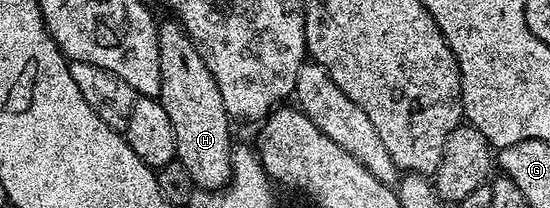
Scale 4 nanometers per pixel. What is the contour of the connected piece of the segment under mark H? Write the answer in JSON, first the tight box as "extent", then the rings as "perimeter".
{"extent":[156,20,232,192],"perimeter":[[[161,20],[156,31],[160,52],[158,100],[174,126],[176,158],[189,172],[193,186],[201,192],[216,192],[232,176],[232,123],[210,67],[206,67],[180,22],[167,20]]]}

